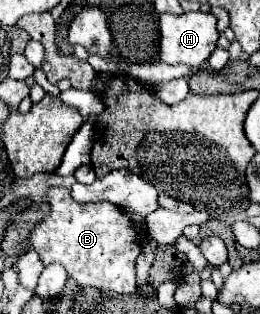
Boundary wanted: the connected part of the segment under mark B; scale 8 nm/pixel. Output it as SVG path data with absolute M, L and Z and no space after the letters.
M65 188L49 190L51 214L31 232L29 248L37 250L47 264L61 264L79 286L95 286L119 294L135 292L135 260L146 236L135 228L125 212L109 202L79 204Z

